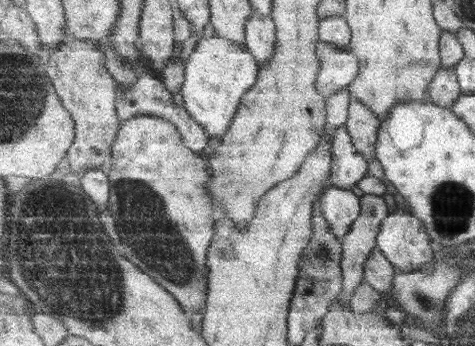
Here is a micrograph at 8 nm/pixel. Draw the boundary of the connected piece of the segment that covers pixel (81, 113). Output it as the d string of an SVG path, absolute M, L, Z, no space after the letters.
M71 37L59 44L57 51L49 53L45 70L63 106L75 120L77 138L70 147L67 159L75 174L84 174L90 169L111 166L113 146L121 130L121 119L116 114L116 101L120 96L119 84L106 67L106 55L98 42Z

